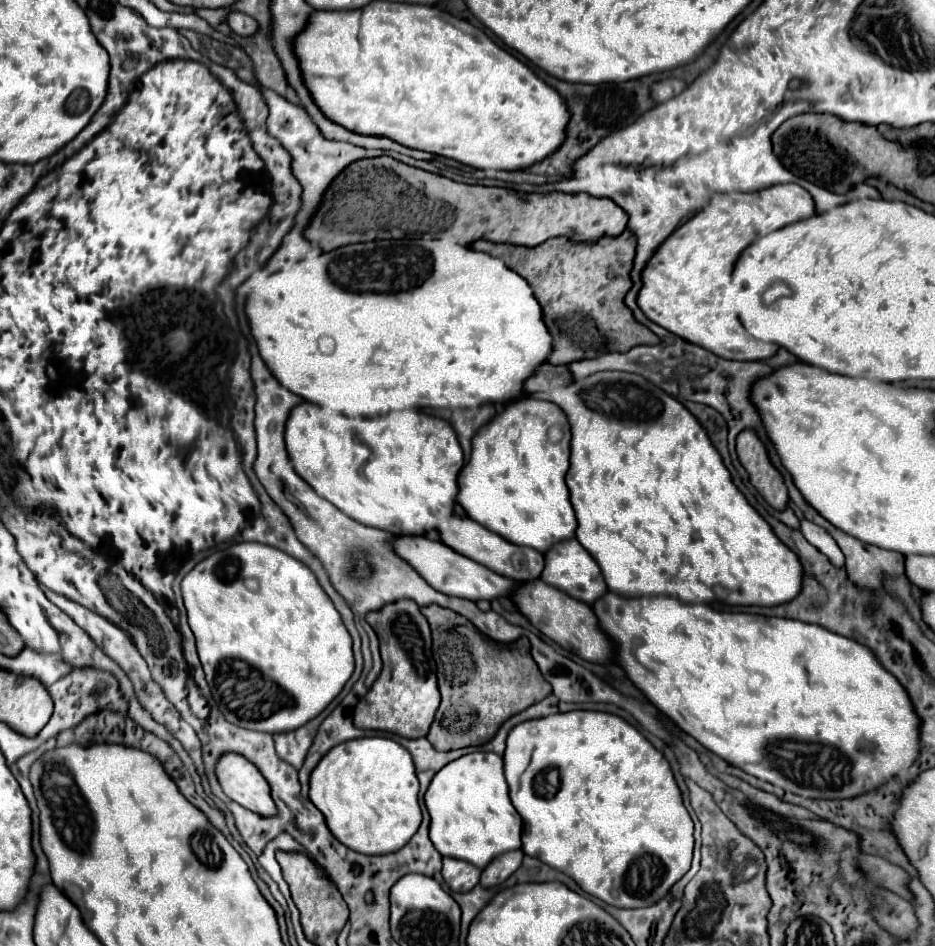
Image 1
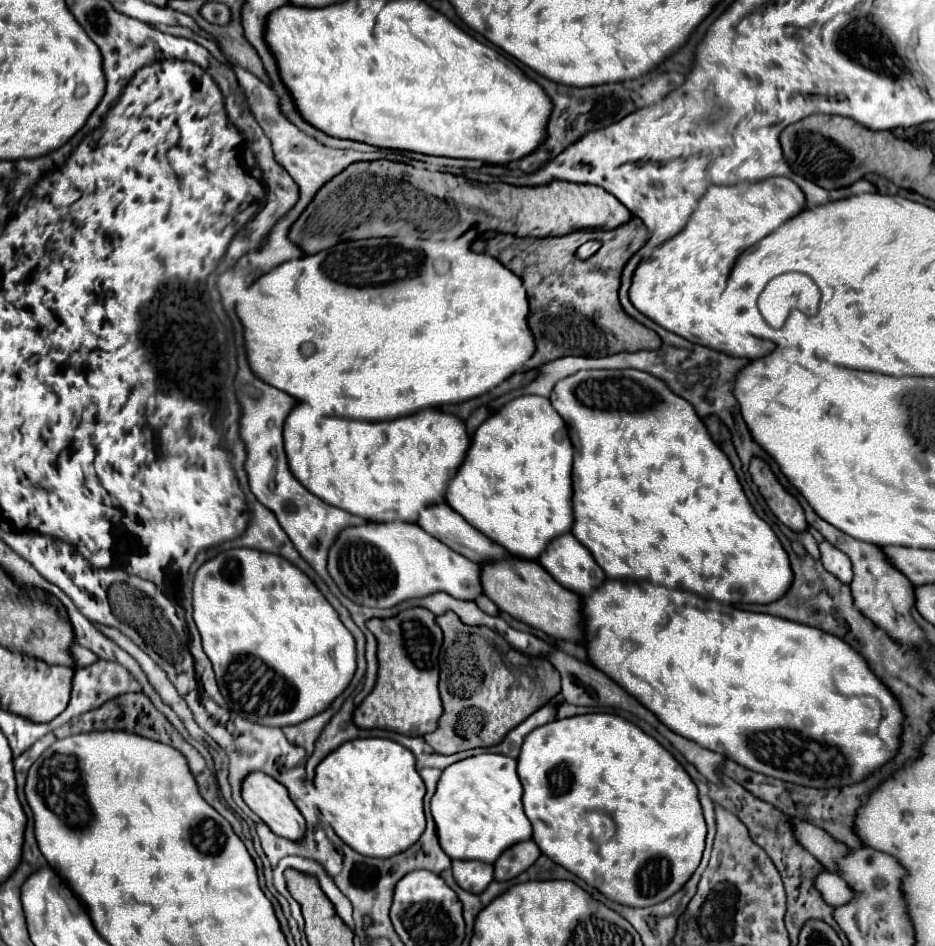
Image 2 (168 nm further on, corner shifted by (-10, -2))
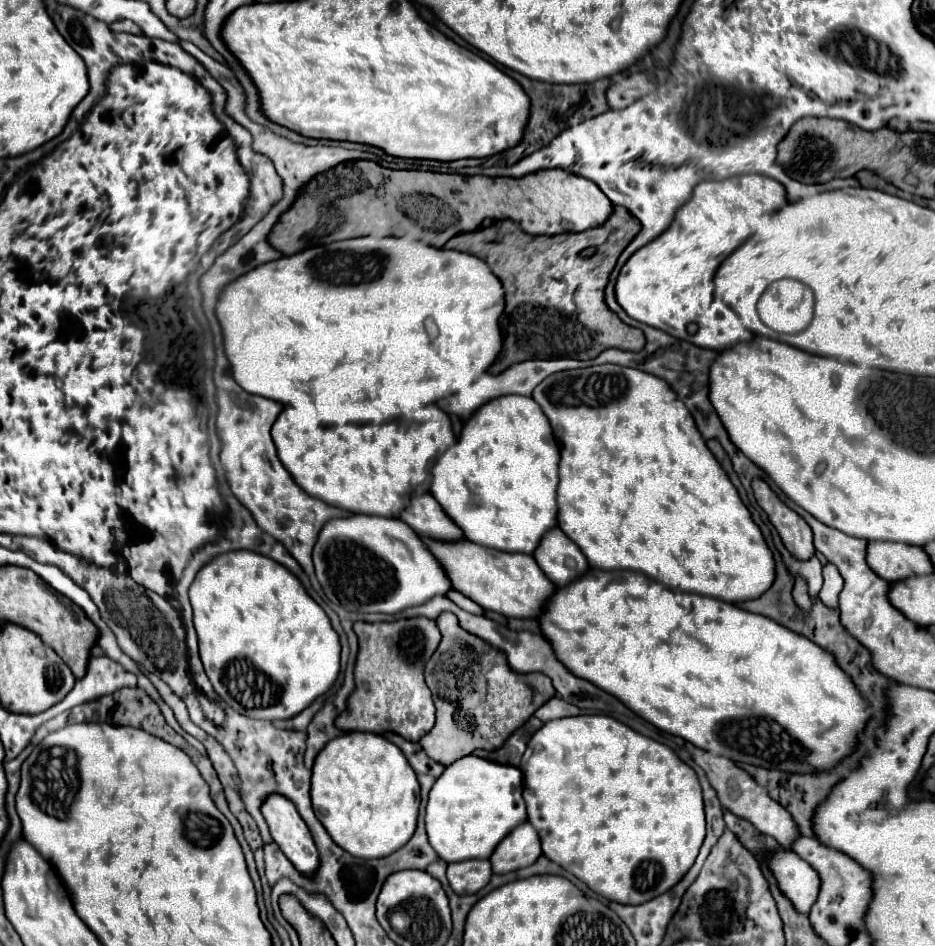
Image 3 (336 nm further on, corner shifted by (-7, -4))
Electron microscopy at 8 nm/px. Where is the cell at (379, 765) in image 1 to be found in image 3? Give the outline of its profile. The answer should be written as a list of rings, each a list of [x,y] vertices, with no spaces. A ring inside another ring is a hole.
[[[346,732],[330,740],[314,760],[312,806],[330,838],[358,858],[396,852],[416,830],[420,786],[396,744],[380,734]]]

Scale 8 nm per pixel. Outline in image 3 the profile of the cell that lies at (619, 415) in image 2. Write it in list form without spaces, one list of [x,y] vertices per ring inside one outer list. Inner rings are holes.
[[[600,364],[600,366],[588,366],[588,368],[576,368],[576,370],[562,370],[556,374],[550,374],[540,382],[534,392],[532,400],[538,402],[546,418],[550,420],[552,432],[556,440],[560,442],[560,482],[558,482],[558,526],[564,530],[564,534],[580,546],[584,552],[590,568],[600,568],[600,570],[636,570],[652,580],[660,582],[662,586],[676,590],[676,592],[694,592],[710,598],[718,598],[724,602],[744,602],[758,598],[764,594],[772,582],[774,582],[774,560],[772,552],[768,550],[760,528],[752,522],[750,512],[742,504],[736,488],[720,468],[720,464],[714,460],[712,452],[706,448],[692,414],[680,402],[676,392],[658,376],[636,370],[636,368],[626,368],[626,366],[616,366],[616,364]]]

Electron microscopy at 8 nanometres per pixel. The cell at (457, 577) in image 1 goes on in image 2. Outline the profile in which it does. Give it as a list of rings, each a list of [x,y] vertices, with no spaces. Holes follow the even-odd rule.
[[[369,522],[365,526],[347,528],[339,534],[335,546],[331,546],[327,568],[341,592],[363,606],[391,608],[407,598],[431,592],[447,592],[459,600],[483,596],[481,566],[459,556],[417,524]]]

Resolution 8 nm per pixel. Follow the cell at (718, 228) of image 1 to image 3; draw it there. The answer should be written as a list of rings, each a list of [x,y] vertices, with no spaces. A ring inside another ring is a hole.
[[[758,174],[698,182],[692,198],[680,206],[668,230],[636,250],[622,266],[614,286],[618,304],[634,320],[700,348],[720,352],[736,342],[748,342],[754,334],[716,294],[714,274],[724,258],[750,236],[752,224],[762,214],[772,214],[786,204],[784,194],[784,186]]]

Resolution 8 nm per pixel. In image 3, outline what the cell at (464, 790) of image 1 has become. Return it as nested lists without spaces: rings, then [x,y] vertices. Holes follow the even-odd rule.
[[[464,756],[446,766],[434,782],[426,806],[428,842],[444,862],[490,858],[498,842],[526,818],[522,772],[478,756]],[[462,822],[462,824],[460,824]]]

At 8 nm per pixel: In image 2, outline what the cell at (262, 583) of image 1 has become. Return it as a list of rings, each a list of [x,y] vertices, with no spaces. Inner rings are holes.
[[[233,548],[233,550],[217,554],[213,560],[207,560],[197,570],[195,580],[193,580],[193,620],[195,620],[197,628],[199,628],[201,638],[203,638],[203,650],[209,656],[209,660],[213,662],[217,684],[219,684],[219,690],[221,690],[225,702],[241,718],[245,718],[249,722],[255,722],[255,724],[261,724],[261,726],[283,728],[283,726],[293,726],[293,724],[299,724],[303,720],[309,720],[309,718],[313,718],[317,714],[321,714],[349,686],[349,682],[353,680],[355,670],[357,670],[355,640],[353,640],[351,632],[339,620],[339,614],[335,612],[335,608],[327,602],[327,598],[309,580],[307,574],[303,574],[299,568],[295,568],[295,564],[287,562],[283,556],[277,556],[277,554],[251,550],[251,548]]]

